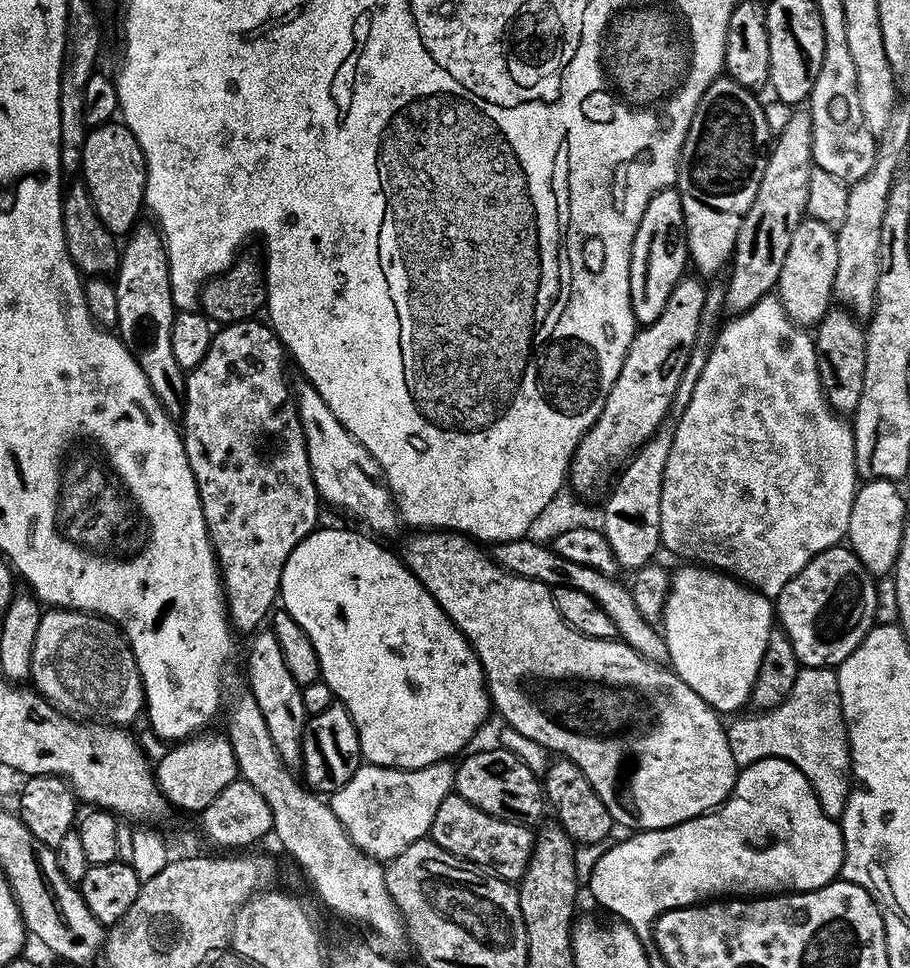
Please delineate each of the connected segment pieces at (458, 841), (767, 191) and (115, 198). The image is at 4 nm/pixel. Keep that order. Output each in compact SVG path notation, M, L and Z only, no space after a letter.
M449 794L442 798L437 812L434 813L430 839L438 846L442 846L442 850L473 866L492 864L491 871L501 880L519 882L531 860L534 832L527 824L494 818L486 814L486 810L470 806L466 798Z
M798 108L792 113L784 130L779 132L763 171L758 193L750 210L743 216L735 238L735 250L728 268L725 288L725 309L732 314L745 312L769 295L781 276L786 251L790 248L792 232L805 217L809 196L809 175L812 162L813 122L807 109Z
M113 122L103 124L91 129L84 137L84 149L80 159L80 172L82 182L88 188L90 198L94 198L94 210L98 210L98 218L102 218L102 226L110 230L112 235L117 238L124 238L131 233L141 219L140 208L145 207L144 191L148 181L148 167L142 146L138 146L138 138L129 130L127 124L123 122Z

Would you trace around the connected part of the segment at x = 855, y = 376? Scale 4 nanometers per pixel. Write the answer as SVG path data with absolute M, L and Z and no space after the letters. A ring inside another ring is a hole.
M833 306L815 325L816 361L818 378L822 382L824 397L837 414L855 413L862 402L862 386L866 383L866 338L865 325L843 306Z

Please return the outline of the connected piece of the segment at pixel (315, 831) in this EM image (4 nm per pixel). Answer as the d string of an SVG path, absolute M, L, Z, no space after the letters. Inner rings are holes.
M241 692L229 708L227 705L226 735L234 750L239 779L250 782L250 786L266 798L266 806L270 806L274 836L296 859L297 866L304 871L305 878L312 883L313 890L330 911L356 924L365 924L384 940L403 941L406 936L404 922L386 890L381 861L367 856L352 844L350 834L346 834L342 822L338 822L327 799L304 787L298 780L296 782L292 777L295 776L293 771L284 765L282 758L278 758L278 750L274 750L274 742L262 718L262 710L258 710L258 702L254 702L251 692Z

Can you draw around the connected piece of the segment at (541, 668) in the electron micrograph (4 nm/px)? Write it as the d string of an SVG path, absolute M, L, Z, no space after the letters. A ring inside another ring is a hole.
M420 530L415 534L417 536L410 537L408 545L405 546L404 552L402 551L404 564L416 575L418 582L422 582L422 586L432 595L434 602L442 606L442 610L452 619L456 629L472 643L472 649L478 654L484 667L484 679L488 681L491 707L495 711L496 708L500 711L501 718L518 735L525 736L526 739L533 740L552 752L560 752L556 754L578 765L619 827L621 824L622 827L628 828L624 830L672 828L675 824L681 824L719 808L731 796L732 788L736 785L738 769L730 752L730 744L727 742L725 725L720 725L721 717L716 709L698 694L694 694L694 690L690 690L690 686L686 686L686 682L682 682L680 676L673 674L664 664L655 664L642 658L619 639L599 640L576 632L564 621L562 614L558 614L558 606L554 606L552 589L547 584L515 576L513 572L505 572L485 549L484 552L480 549L483 547L479 543L473 542L467 535L451 530Z

